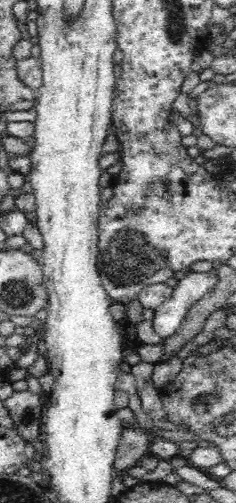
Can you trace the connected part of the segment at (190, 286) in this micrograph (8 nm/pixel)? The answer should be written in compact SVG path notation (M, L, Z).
M215 267L208 272L189 271L184 273L175 287L171 297L154 309L153 329L159 337L171 337L182 321L189 308L198 302L217 283L218 275Z

